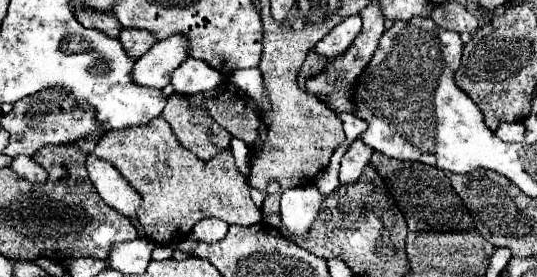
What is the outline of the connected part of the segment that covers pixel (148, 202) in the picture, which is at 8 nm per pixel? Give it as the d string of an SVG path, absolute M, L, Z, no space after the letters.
M158 116L146 126L116 130L106 134L94 156L110 162L142 196L138 222L144 234L156 244L174 244L176 234L188 236L196 222L204 218L220 218L228 224L252 226L262 222L262 210L250 198L246 178L240 176L230 150L222 150L216 158L202 162L190 150L182 148L170 130L170 124Z

